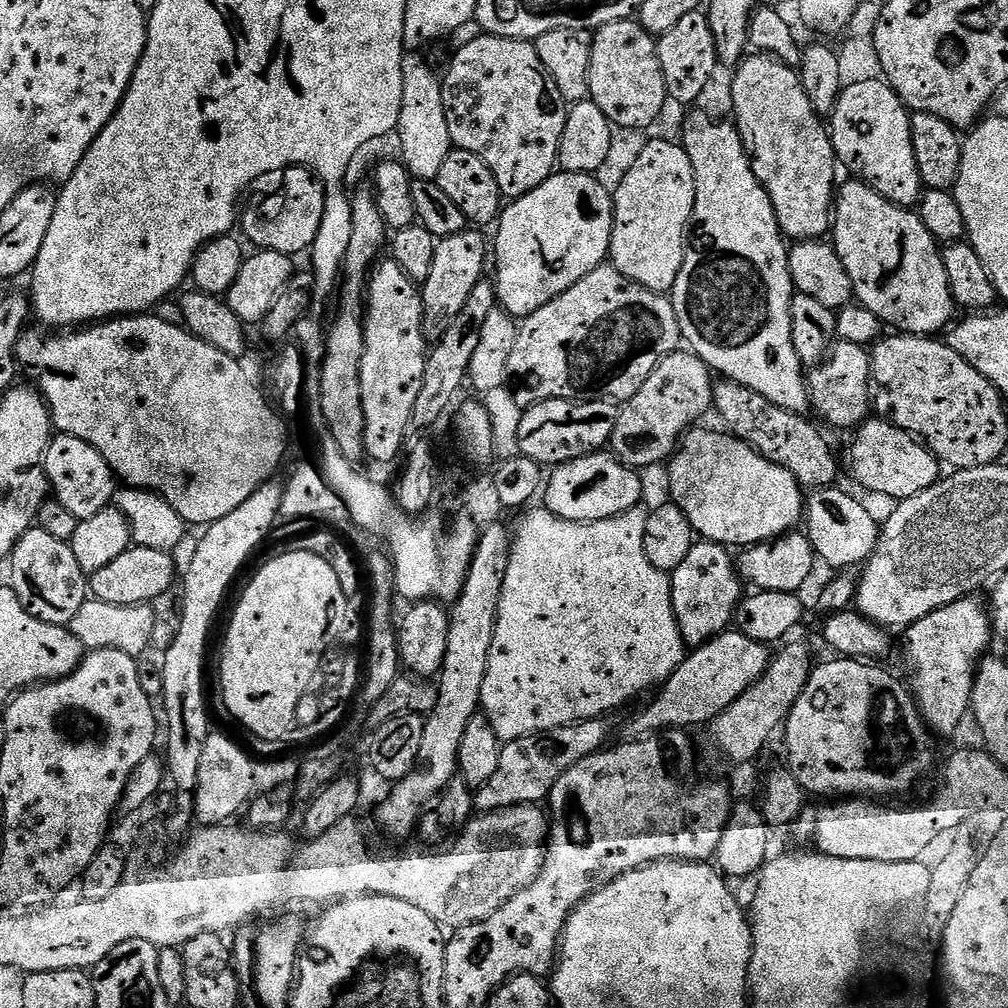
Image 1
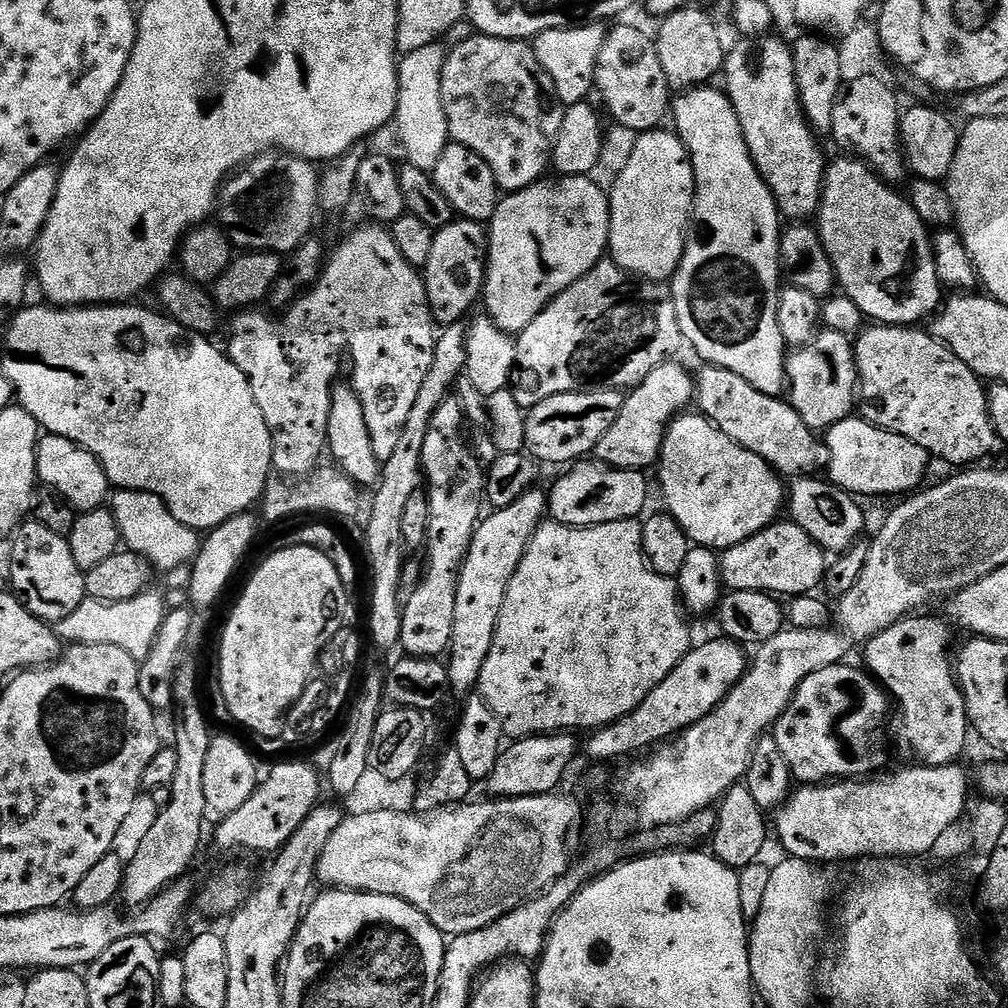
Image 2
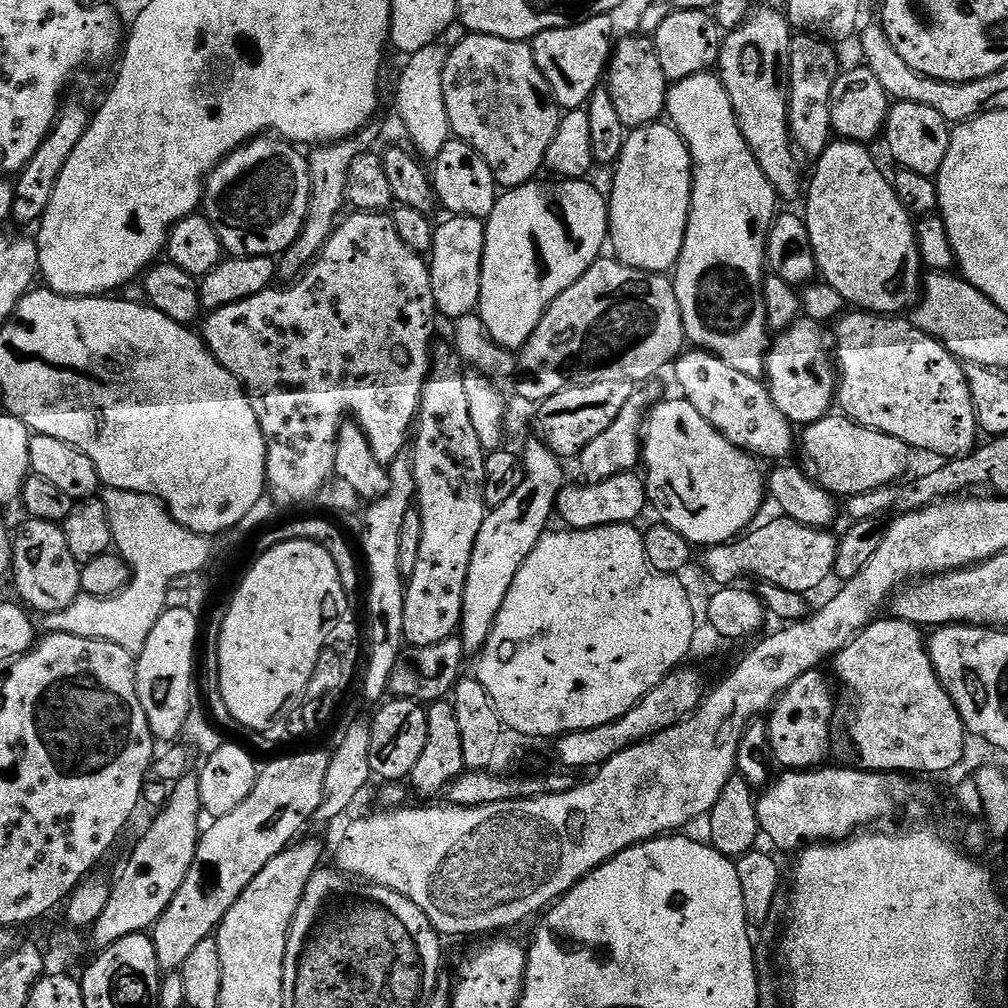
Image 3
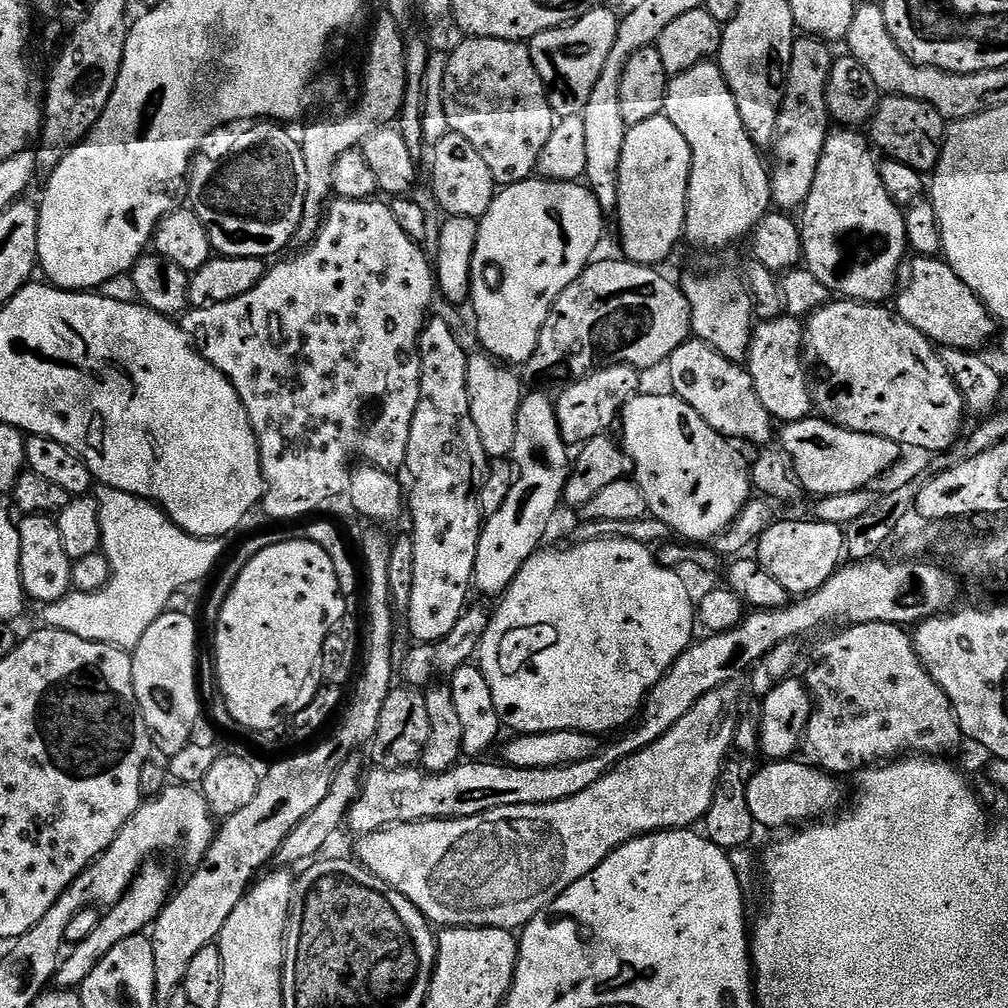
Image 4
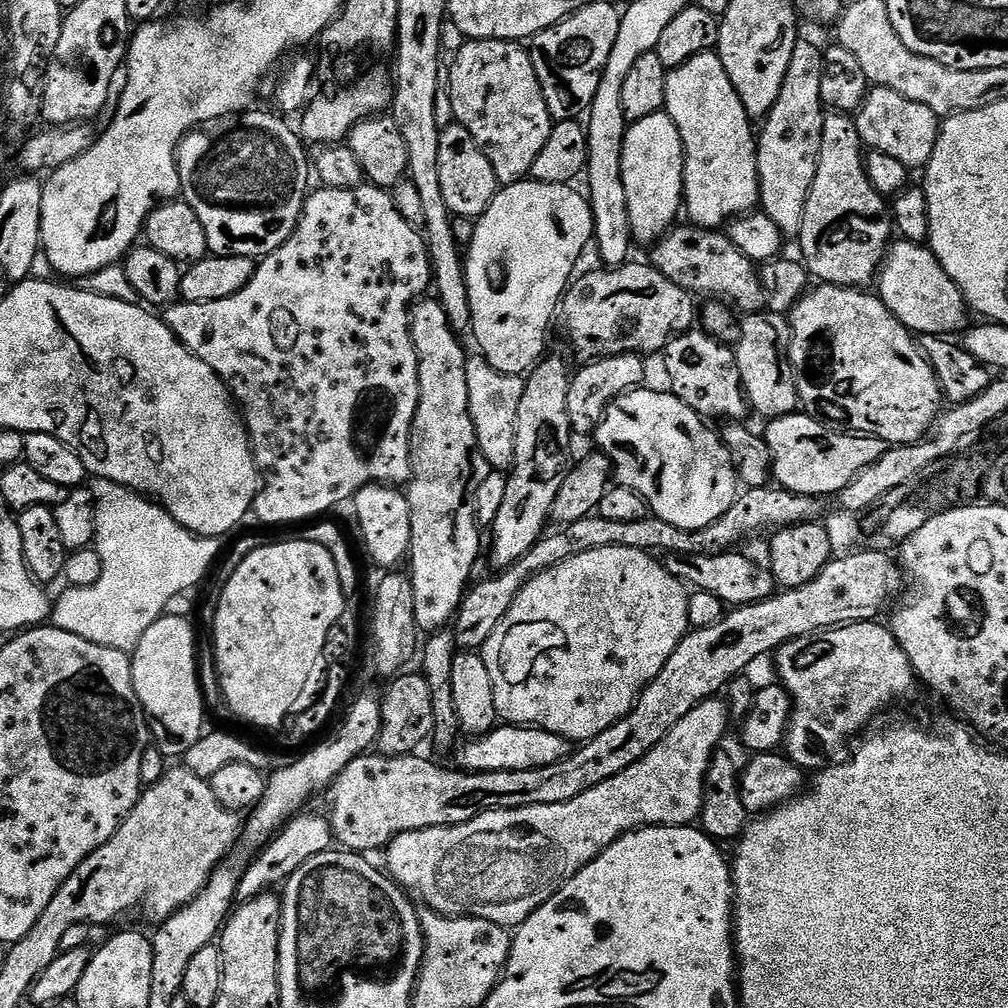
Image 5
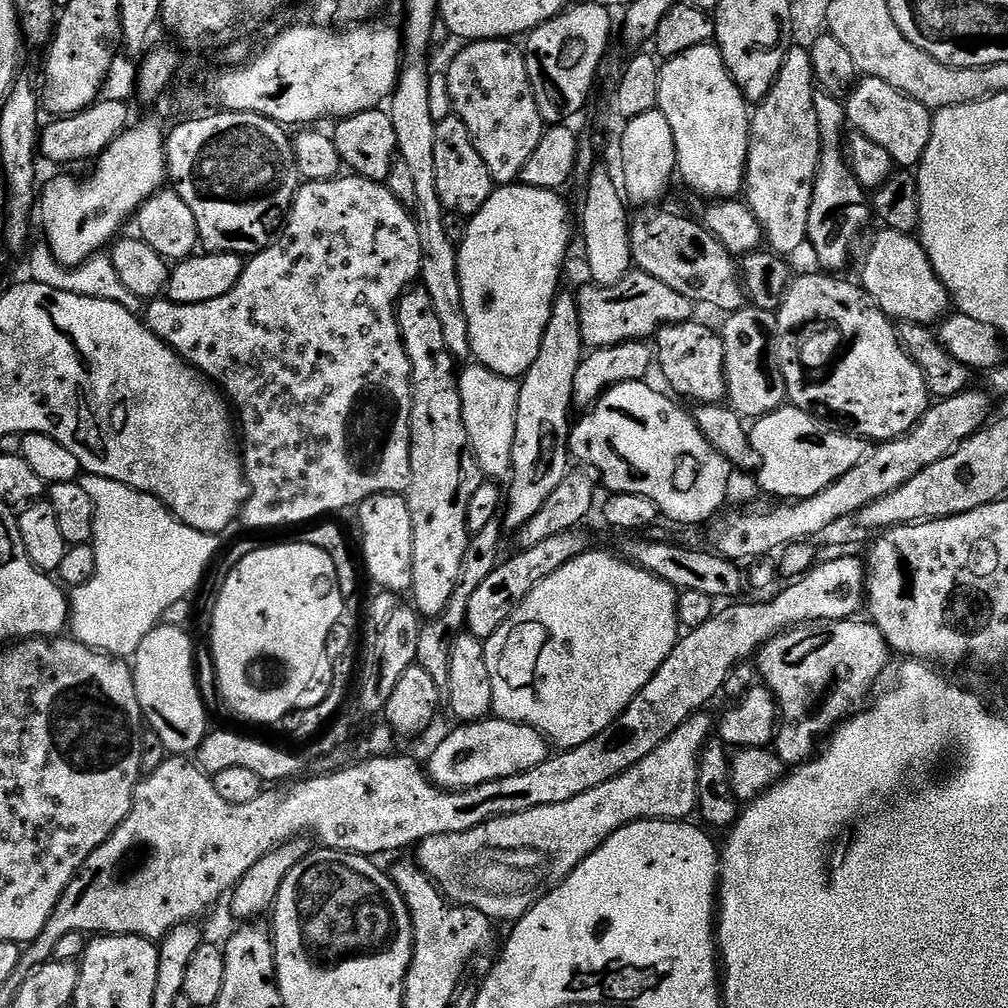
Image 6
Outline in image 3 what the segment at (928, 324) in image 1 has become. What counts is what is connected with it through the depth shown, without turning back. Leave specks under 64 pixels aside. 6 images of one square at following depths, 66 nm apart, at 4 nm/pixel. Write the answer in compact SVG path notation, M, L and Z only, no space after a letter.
M835 139L834 141L831 141L826 150L822 153L821 156L817 157L817 160L815 161L816 168L814 170L814 174L812 176L812 180L810 182L810 188L806 190L806 196L808 192L808 198L806 200L806 210L804 210L804 217L807 222L807 232L808 237L811 240L811 248L814 250L814 256L815 256L815 262L816 262L816 269L819 272L819 275L821 276L821 279L828 285L832 286L834 290L837 290L838 294L842 295L844 298L845 303L848 303L851 307L854 307L855 309L858 309L859 311L867 311L867 312L873 312L876 315L899 315L902 310L905 309L907 311L909 309L909 306L915 305L917 303L917 300L920 298L922 294L922 285L923 285L923 277L924 277L924 267L921 262L921 256L920 256L920 250L917 248L917 234L916 234L916 225L915 225L915 219L913 218L912 214L906 210L904 206L902 206L901 200L897 196L896 187L893 184L893 181L888 177L886 178L885 174L882 172L881 168L878 166L877 162L874 160L871 152L867 149L869 148L865 143L862 143L861 141L850 141L850 140L842 140L842 139Z

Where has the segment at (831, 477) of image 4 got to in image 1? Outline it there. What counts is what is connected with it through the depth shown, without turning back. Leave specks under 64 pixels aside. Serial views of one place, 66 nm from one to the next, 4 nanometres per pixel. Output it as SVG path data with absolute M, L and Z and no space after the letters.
M869 418L855 429L853 436L856 437L848 452L853 478L864 488L889 496L892 502L905 500L934 486L942 476L942 464L936 459L936 453L912 433L902 430L897 424L881 420Z

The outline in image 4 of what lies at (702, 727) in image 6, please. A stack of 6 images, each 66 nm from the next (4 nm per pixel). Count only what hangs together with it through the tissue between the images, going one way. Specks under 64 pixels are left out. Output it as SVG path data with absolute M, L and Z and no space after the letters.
M736 686L710 690L710 694L698 698L696 705L685 716L678 718L678 722L674 722L674 726L670 726L670 730L666 730L666 734L662 734L662 738L658 738L658 742L638 750L638 754L627 756L620 763L614 765L601 780L594 782L594 786L590 786L590 790L582 790L582 794L574 794L574 798L566 798L562 802L550 802L549 804L502 806L457 820L419 820L409 824L394 824L390 828L380 828L377 832L360 836L357 839L356 852L354 852L355 859L359 860L364 867L369 868L375 876L382 878L382 882L386 882L391 888L398 890L398 894L406 897L433 925L444 928L523 929L524 925L532 921L534 914L538 914L546 906L550 906L550 902L554 902L567 888L574 886L574 882L586 878L586 874L590 874L590 870L597 868L611 852L618 850L626 842L636 840L640 836L648 836L651 832L688 830L695 825L692 824L695 820L696 823L703 821L706 810L710 810L710 802L714 798L720 771L724 769L724 765L729 759L728 751L732 752L734 748L735 732L740 720L741 697L742 692L736 689Z

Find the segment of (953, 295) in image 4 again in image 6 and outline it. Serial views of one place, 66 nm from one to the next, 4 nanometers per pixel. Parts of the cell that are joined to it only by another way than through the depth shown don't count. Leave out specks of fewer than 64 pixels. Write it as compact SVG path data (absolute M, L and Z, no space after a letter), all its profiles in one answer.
M892 228L880 230L864 256L858 280L865 294L893 322L936 326L949 315L950 297L946 286L938 278L926 250L915 235L895 232Z

